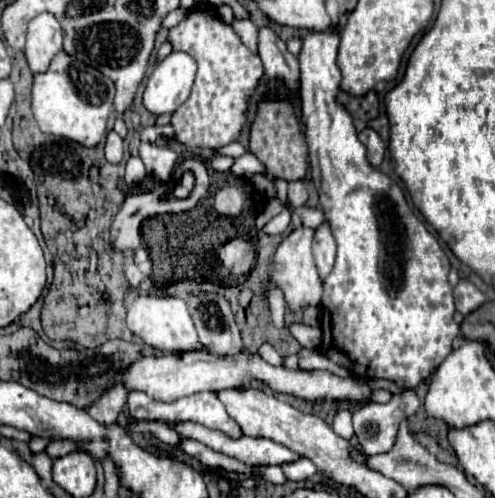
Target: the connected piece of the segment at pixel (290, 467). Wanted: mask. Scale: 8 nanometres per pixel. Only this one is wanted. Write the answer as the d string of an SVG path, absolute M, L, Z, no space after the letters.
M302 457L302 459L298 459L296 463L282 465L282 471L284 471L284 475L286 475L290 481L304 481L304 479L312 477L314 473L318 473L318 467L316 467L310 459Z

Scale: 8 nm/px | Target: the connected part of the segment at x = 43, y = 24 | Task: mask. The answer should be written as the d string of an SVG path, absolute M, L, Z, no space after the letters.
M42 13L28 23L26 35L26 59L32 73L48 71L48 65L56 53L62 51L62 29L50 13Z

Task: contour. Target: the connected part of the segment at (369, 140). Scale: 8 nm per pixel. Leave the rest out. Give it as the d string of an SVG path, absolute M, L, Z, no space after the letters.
M364 129L358 133L358 139L366 145L366 151L368 151L368 161L372 167L378 167L384 159L384 143L380 139L380 135L374 131L374 129Z

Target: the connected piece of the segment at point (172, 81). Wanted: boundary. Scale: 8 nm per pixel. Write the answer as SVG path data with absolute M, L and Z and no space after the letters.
M172 51L160 61L144 89L144 105L154 115L174 113L188 97L196 77L196 61L192 55Z

